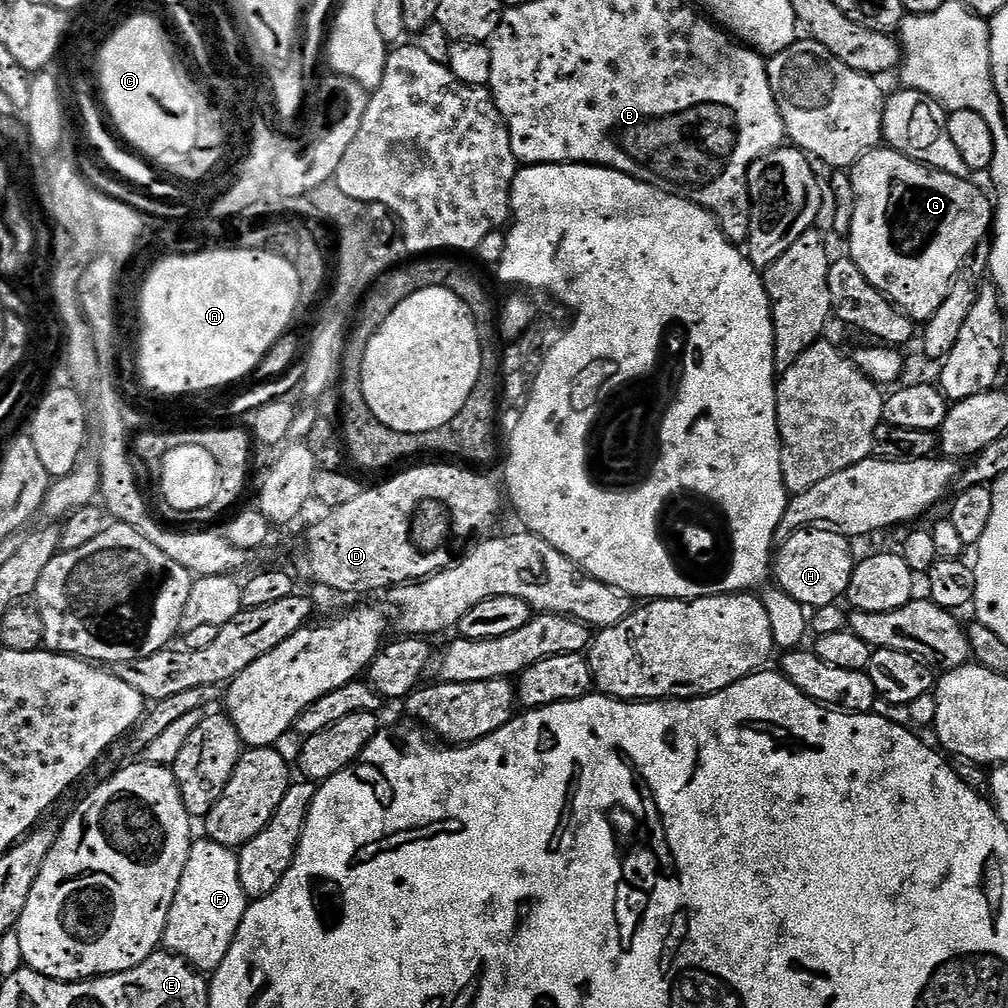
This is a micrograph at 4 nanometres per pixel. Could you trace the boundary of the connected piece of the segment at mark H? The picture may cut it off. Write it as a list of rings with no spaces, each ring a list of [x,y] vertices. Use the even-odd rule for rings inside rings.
[[[828,526],[798,530],[785,544],[779,545],[774,556],[774,580],[776,576],[779,591],[790,594],[790,598],[808,610],[837,603],[848,591],[854,567],[848,544],[851,544],[849,537]]]

